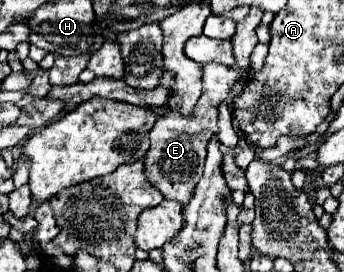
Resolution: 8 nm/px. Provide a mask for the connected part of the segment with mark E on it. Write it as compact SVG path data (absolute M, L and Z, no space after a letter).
M207 63L203 67L203 95L199 97L191 117L177 113L177 109L167 109L157 119L157 133L149 133L151 147L145 155L145 175L163 193L165 199L179 201L183 207L189 203L193 189L203 173L203 163L207 155L207 143L217 135L217 109L229 97L231 87L245 75L245 69L225 67L217 63Z

